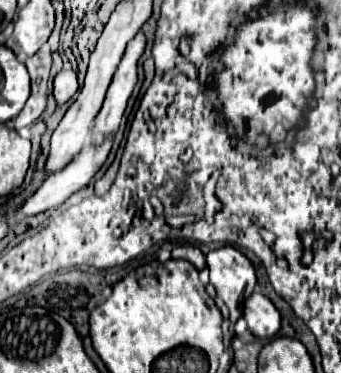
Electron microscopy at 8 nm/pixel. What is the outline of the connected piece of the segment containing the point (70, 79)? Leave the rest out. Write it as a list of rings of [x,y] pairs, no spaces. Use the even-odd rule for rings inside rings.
[[[60,71],[53,81],[54,99],[58,105],[64,105],[66,101],[70,101],[78,91],[78,79],[74,71]]]

